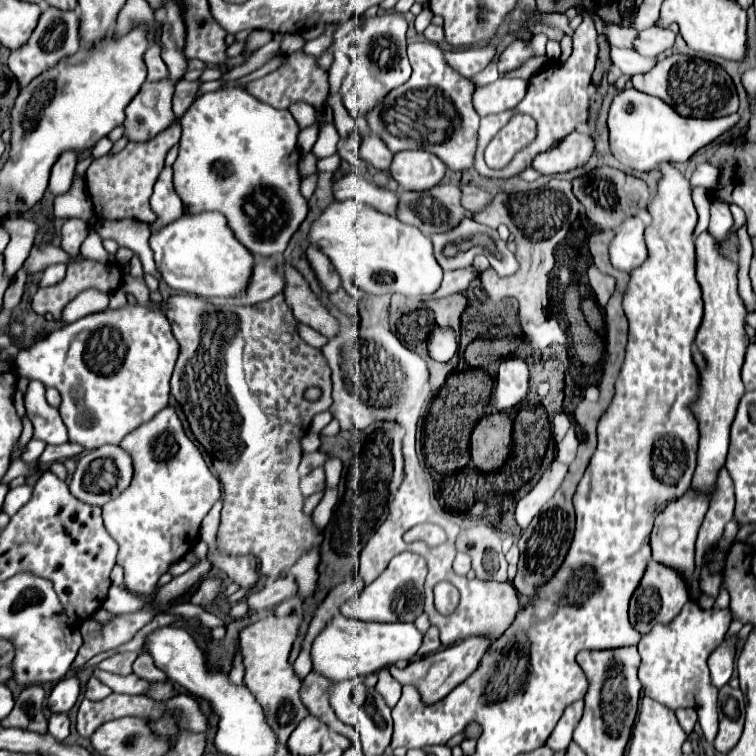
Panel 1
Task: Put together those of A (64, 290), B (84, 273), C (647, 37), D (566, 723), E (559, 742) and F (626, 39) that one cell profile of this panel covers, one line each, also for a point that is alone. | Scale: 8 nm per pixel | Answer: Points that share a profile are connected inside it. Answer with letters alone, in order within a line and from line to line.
A B
C
D E
F

